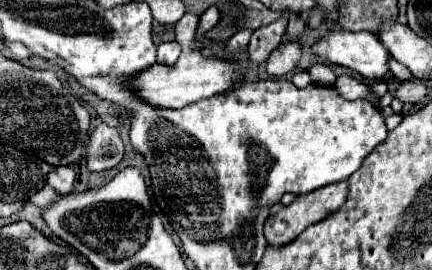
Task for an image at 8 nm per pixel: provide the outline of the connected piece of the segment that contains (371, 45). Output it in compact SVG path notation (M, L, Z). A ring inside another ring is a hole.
M331 31L315 43L313 51L327 57L333 65L343 65L361 73L365 79L379 81L389 71L389 51L379 37L369 31Z

